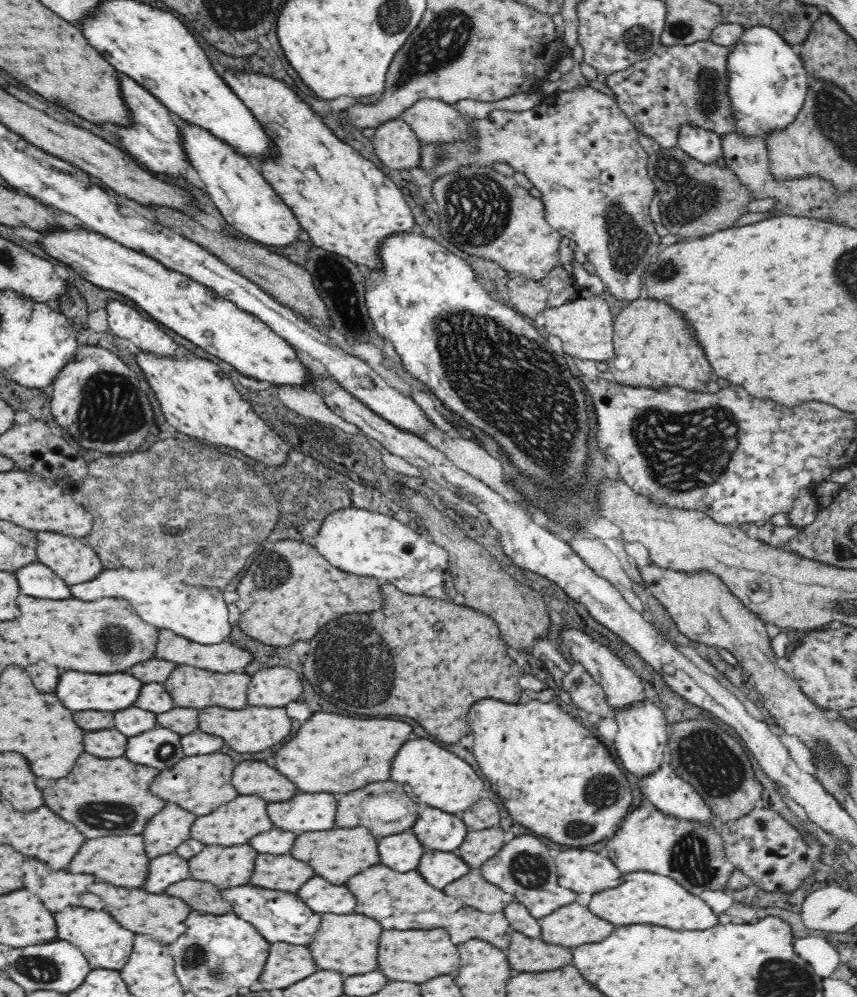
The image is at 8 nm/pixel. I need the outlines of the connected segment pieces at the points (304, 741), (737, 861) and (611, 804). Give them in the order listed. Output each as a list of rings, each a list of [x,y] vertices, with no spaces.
[[[316,712],[296,736],[274,754],[276,768],[302,792],[352,792],[366,784],[390,778],[396,752],[410,740],[412,728],[398,720],[358,720],[328,712]]]
[[[754,807],[739,819],[719,823],[717,829],[727,861],[764,891],[782,894],[795,891],[806,879],[814,880],[816,868],[822,866],[820,861],[812,861],[820,860],[819,851],[810,848],[799,831],[772,809]]]
[[[478,700],[468,712],[474,728],[474,756],[490,780],[492,790],[502,798],[506,810],[526,828],[548,836],[558,844],[588,846],[614,836],[626,816],[632,793],[626,775],[610,755],[606,744],[594,738],[578,720],[568,716],[554,702],[530,700],[528,704],[504,704],[500,700]]]

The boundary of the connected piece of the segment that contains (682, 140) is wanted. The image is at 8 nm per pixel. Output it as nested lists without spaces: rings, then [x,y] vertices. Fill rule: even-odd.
[[[686,124],[679,128],[677,146],[702,164],[717,164],[722,158],[721,135]]]

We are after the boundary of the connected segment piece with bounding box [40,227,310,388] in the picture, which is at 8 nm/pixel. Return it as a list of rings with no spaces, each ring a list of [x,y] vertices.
[[[61,227],[41,233],[40,245],[50,257],[71,266],[88,282],[131,298],[157,322],[228,362],[240,374],[276,387],[309,385],[310,369],[298,359],[294,347],[265,322],[240,310],[204,284],[98,232]]]

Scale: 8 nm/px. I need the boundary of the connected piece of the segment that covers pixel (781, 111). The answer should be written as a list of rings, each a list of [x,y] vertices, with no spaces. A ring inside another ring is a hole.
[[[760,25],[746,29],[740,40],[738,40],[738,43],[730,48],[730,50],[730,54],[728,54],[728,64],[726,64],[726,67],[728,67],[728,95],[730,95],[730,99],[732,99],[733,118],[734,123],[736,123],[735,132],[742,133],[742,135],[746,135],[746,137],[758,137],[762,136],[762,134],[765,134],[764,138],[766,138],[770,131],[787,127],[790,123],[793,122],[798,112],[802,110],[805,96],[808,94],[809,90],[810,76],[803,64],[801,55],[795,54],[792,47],[788,45],[782,37],[780,37],[779,32],[776,32],[775,29]]]

